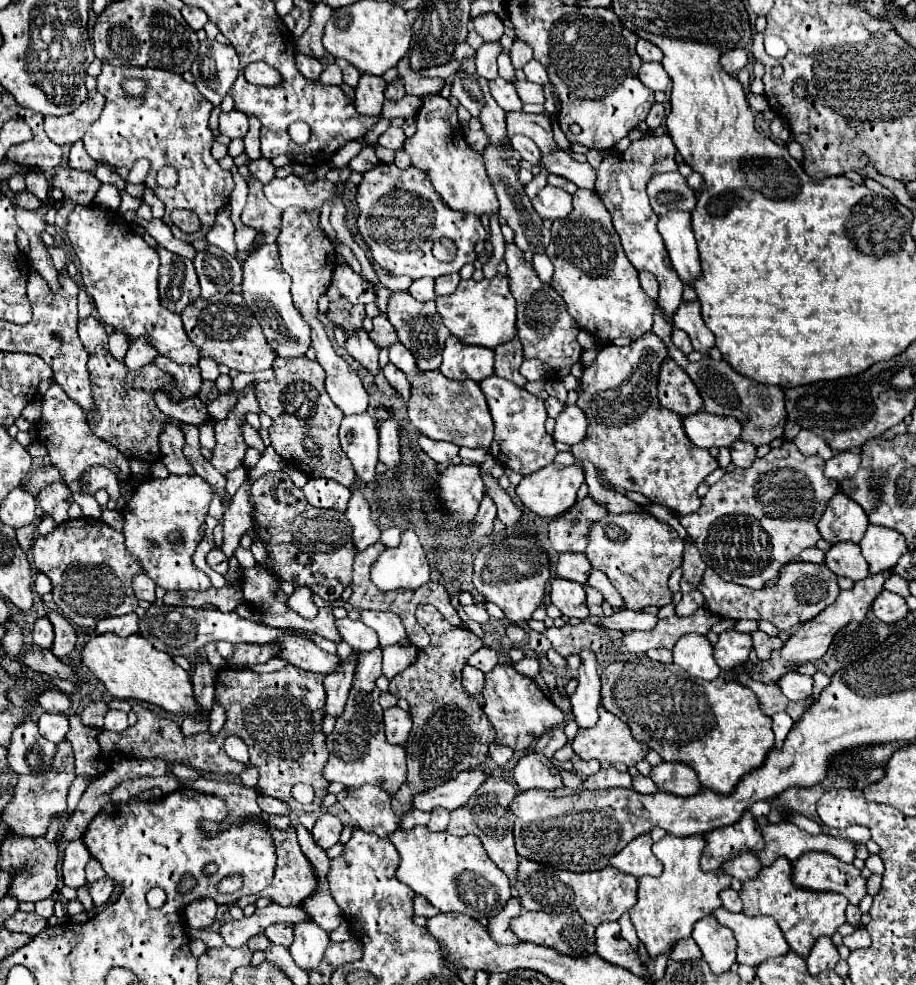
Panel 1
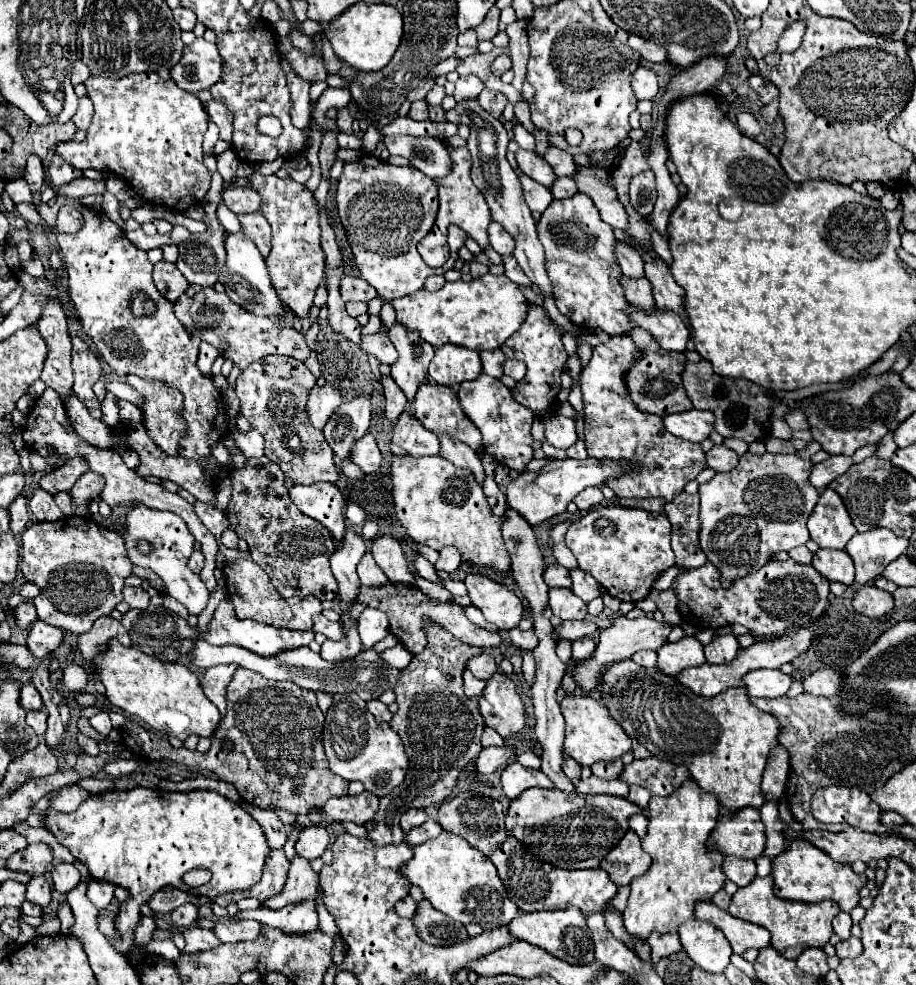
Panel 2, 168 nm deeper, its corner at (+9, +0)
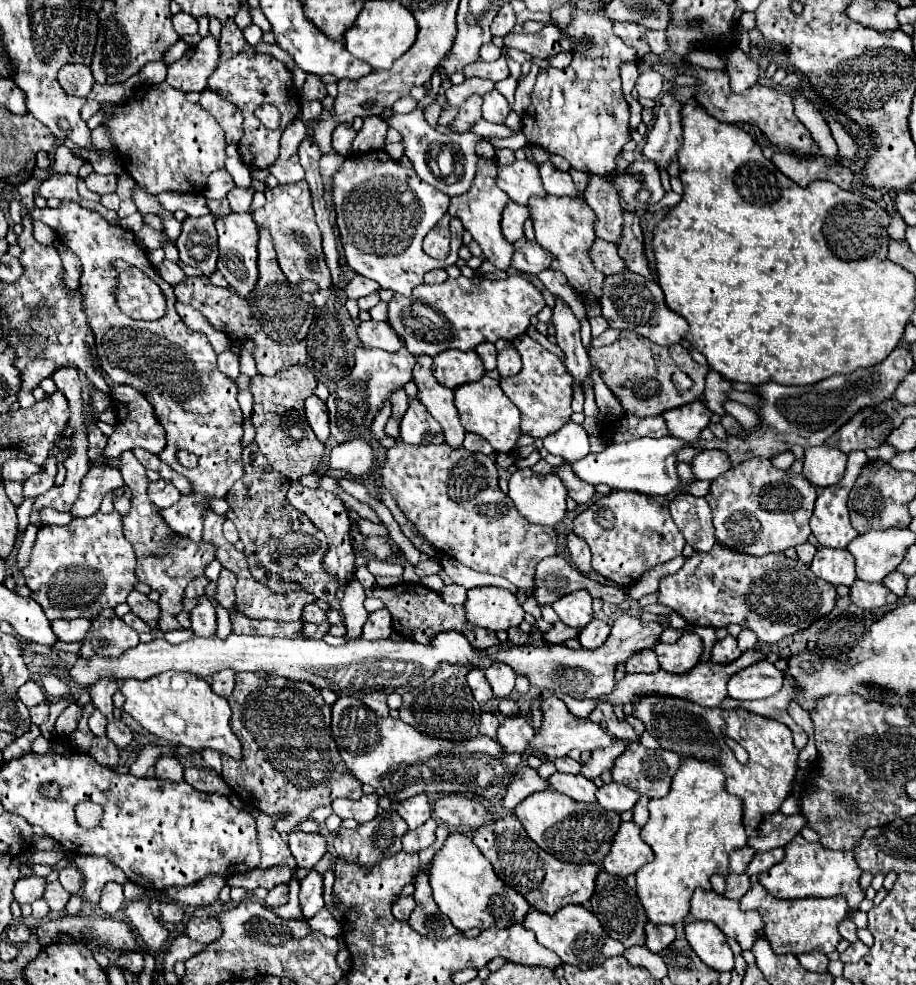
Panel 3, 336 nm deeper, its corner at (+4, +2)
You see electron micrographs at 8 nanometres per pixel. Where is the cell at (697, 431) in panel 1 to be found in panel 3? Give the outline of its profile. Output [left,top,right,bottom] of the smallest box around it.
[663,402,711,442]

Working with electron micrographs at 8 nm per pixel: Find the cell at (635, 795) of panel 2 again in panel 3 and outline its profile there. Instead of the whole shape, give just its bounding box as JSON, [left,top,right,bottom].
[633,796,649,826]

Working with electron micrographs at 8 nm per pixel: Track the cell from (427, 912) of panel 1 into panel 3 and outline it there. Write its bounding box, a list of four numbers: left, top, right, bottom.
[393,896,415,920]

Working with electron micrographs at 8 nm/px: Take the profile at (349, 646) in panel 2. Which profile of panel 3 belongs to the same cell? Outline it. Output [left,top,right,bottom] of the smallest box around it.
[341,576,369,640]

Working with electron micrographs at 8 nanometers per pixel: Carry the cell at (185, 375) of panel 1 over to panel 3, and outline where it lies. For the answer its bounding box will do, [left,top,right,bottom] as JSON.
[103,386,167,458]

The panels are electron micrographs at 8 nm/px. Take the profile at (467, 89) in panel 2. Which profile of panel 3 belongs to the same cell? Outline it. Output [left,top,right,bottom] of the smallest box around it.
[453,94,483,132]

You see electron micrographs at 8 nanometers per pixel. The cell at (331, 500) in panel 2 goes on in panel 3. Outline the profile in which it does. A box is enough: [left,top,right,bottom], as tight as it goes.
[287,482,355,586]

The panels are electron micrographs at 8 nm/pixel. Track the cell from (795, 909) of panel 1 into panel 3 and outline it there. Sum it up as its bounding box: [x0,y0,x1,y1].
[739,882,849,954]

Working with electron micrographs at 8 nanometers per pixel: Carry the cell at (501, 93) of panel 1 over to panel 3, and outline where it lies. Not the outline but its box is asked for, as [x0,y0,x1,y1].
[483,90,509,124]

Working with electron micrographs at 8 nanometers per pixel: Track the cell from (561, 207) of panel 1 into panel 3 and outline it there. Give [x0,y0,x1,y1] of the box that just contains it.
[497,160,547,206]

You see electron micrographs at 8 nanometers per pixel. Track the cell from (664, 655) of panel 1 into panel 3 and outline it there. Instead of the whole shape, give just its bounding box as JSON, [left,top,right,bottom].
[625,648,661,672]

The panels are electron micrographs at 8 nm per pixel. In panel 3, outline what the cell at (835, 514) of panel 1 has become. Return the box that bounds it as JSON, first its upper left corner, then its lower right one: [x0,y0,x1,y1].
[811,452,867,548]

